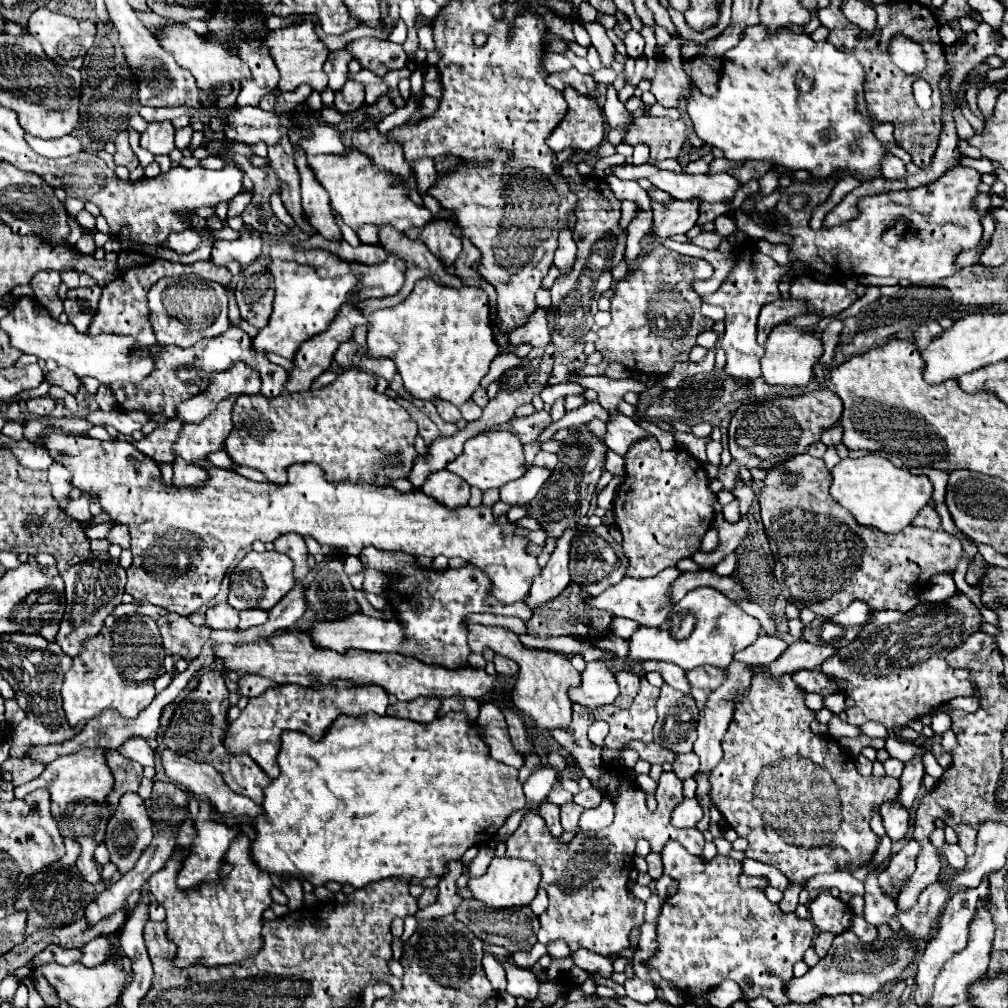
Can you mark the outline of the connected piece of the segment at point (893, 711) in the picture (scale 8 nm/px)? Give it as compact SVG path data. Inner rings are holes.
M954 596L948 602L936 606L918 604L916 610L910 610L908 614L892 610L872 612L860 634L846 648L836 650L834 656L824 660L822 672L838 679L836 684L840 686L844 696L854 700L854 706L846 708L850 724L860 726L868 720L878 720L884 722L890 730L896 730L906 726L910 720L918 720L930 712L934 714L950 698L974 694L974 684L968 680L958 680L944 656L948 656L952 648L962 644L970 634L978 632L982 628L982 622L984 620L978 606L972 604L972 600L966 596Z

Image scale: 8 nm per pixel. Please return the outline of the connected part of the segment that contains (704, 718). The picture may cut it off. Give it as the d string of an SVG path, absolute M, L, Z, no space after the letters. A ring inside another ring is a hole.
M730 662L730 666L726 668L728 670L728 676L726 676L726 682L714 690L710 696L708 696L708 702L706 702L706 710L704 714L700 716L700 722L698 722L698 738L694 742L694 752L696 756L700 758L700 770L698 772L710 772L722 758L722 748L720 748L720 742L722 742L722 736L732 720L732 710L734 710L734 702L736 698L740 698L742 694L748 692L748 664L742 664L742 662ZM736 682L740 682L740 686L744 686L744 690L740 690L740 694L732 694L732 690L736 690Z

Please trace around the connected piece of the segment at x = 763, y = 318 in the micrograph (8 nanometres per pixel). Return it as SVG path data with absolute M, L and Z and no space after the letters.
M780 298L776 302L766 304L760 310L760 318L758 318L758 342L766 344L768 334L772 332L772 328L788 318L800 316L808 312L808 302L806 300L796 300L796 298Z

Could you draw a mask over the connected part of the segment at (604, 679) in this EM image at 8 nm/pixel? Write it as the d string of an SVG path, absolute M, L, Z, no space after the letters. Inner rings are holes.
M600 660L588 662L580 678L582 678L580 686L568 690L568 696L574 704L586 708L600 708L612 704L620 694L612 670Z

